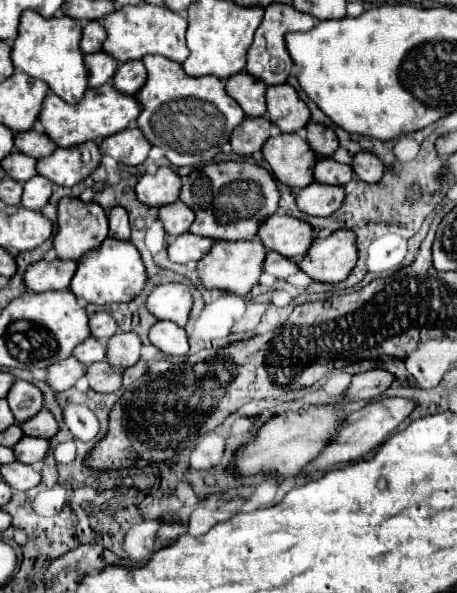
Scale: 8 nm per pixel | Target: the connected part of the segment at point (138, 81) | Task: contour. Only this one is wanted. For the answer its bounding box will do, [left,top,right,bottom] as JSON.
[113,60,147,94]

